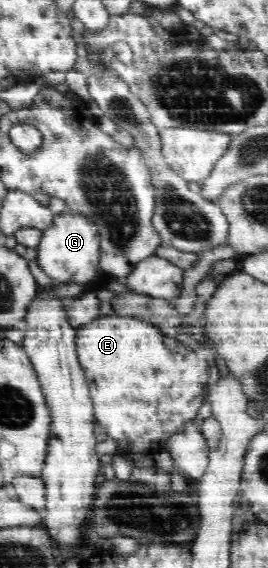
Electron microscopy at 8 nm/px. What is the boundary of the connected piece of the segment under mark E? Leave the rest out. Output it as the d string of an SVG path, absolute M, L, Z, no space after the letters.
M102 315L77 329L76 340L77 357L85 372L95 420L112 440L116 440L117 450L127 450L131 454L148 454L152 446L182 431L200 410L206 396L206 384L215 375L212 363L200 359L178 340L160 334L160 328L138 318Z

